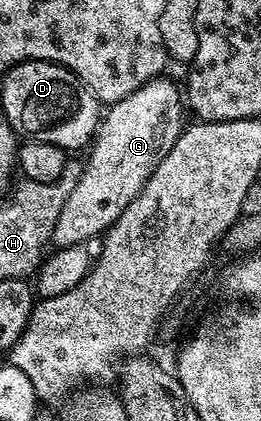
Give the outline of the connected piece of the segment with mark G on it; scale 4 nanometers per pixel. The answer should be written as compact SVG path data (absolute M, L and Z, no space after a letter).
M156 78L145 82L145 86L133 90L133 94L121 98L102 113L99 127L89 146L91 153L87 156L87 165L84 166L83 173L78 173L73 190L69 190L69 198L65 198L65 206L61 206L61 214L57 214L57 226L53 226L51 235L51 244L56 249L87 244L95 235L96 239L106 232L113 222L117 222L121 210L125 210L133 198L137 198L141 186L149 182L153 170L157 170L165 154L169 154L173 142L177 142L179 133L185 127L185 104L181 99L180 85L178 88L173 81L167 79Z

